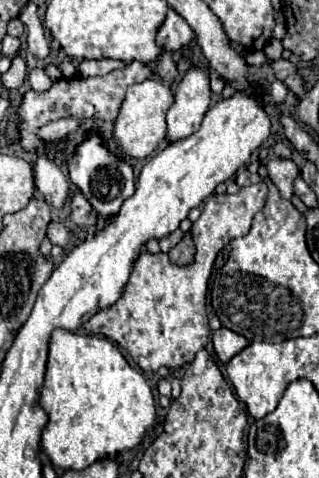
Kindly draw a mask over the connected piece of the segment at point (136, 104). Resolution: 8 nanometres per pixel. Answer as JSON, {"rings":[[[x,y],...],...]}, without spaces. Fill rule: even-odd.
{"rings":[[[146,79],[142,83],[130,85],[120,107],[120,115],[114,123],[114,135],[124,153],[130,157],[148,157],[160,141],[166,137],[166,113],[172,107],[174,93],[160,79]]]}

